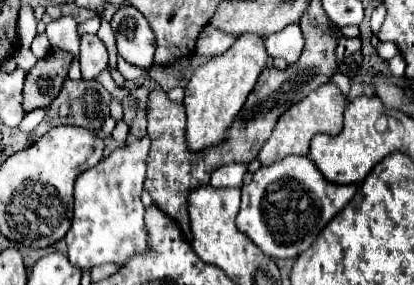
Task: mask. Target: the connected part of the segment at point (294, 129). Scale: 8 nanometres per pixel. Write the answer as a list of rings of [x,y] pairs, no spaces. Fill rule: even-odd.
[[[327,82],[323,86],[319,86],[317,90],[313,90],[311,94],[307,94],[303,100],[295,102],[291,108],[287,108],[275,128],[273,128],[273,134],[269,136],[269,140],[261,146],[259,150],[259,156],[257,160],[261,164],[273,164],[289,154],[295,154],[295,156],[305,156],[309,152],[309,140],[313,138],[313,134],[319,134],[319,132],[325,132],[325,134],[331,134],[331,136],[337,136],[341,130],[343,130],[343,112],[345,112],[345,98],[341,94],[341,90]]]

